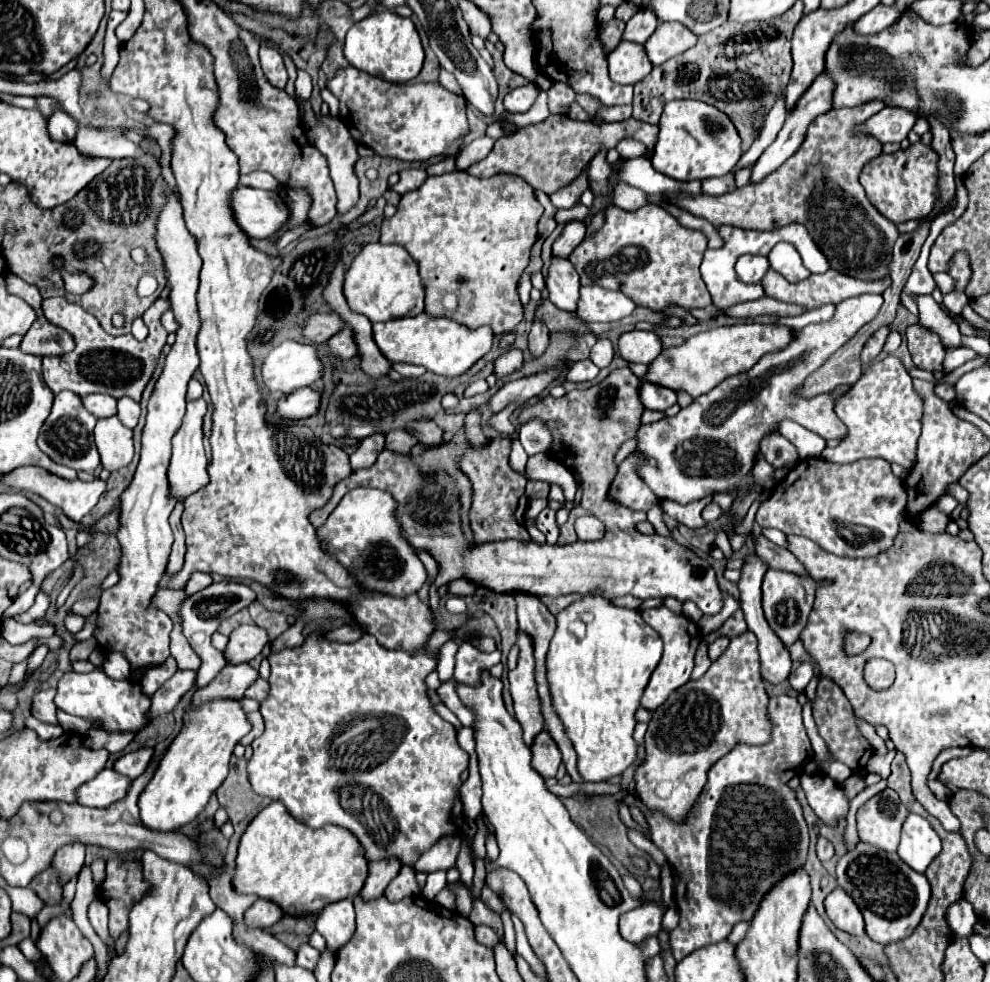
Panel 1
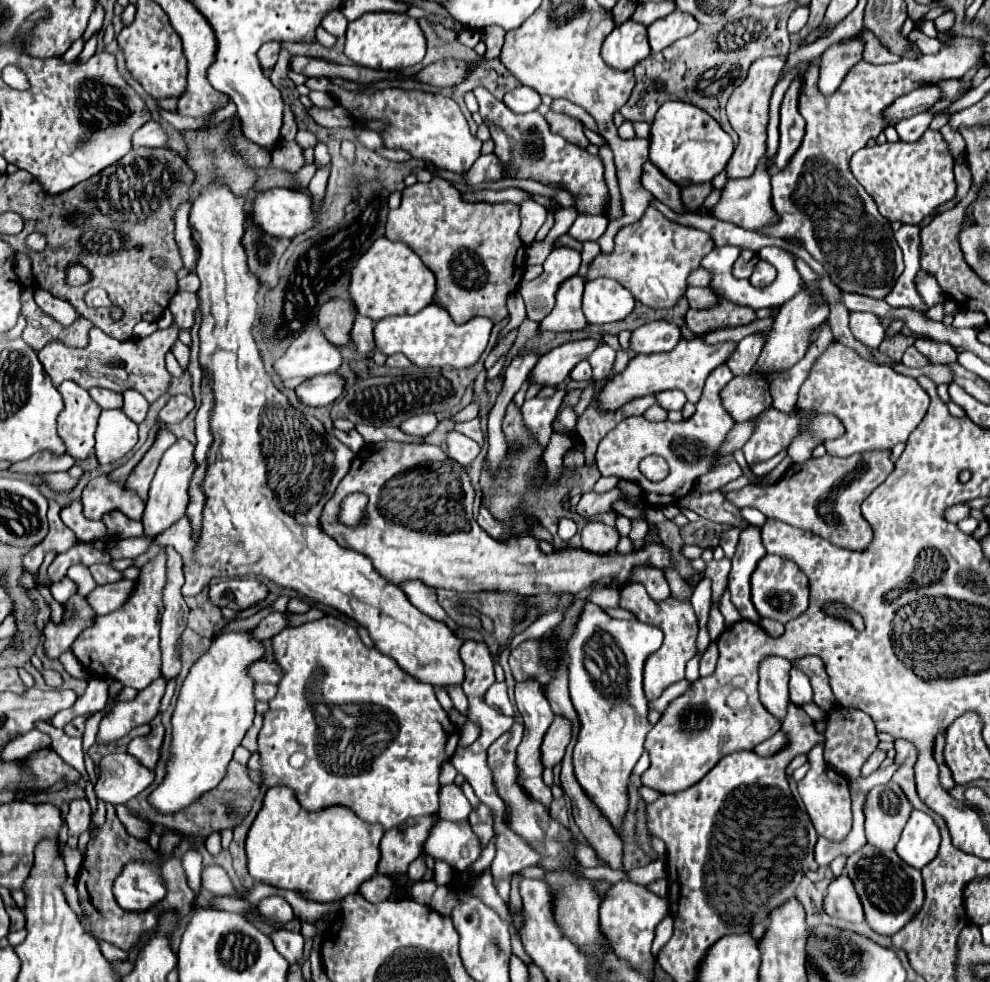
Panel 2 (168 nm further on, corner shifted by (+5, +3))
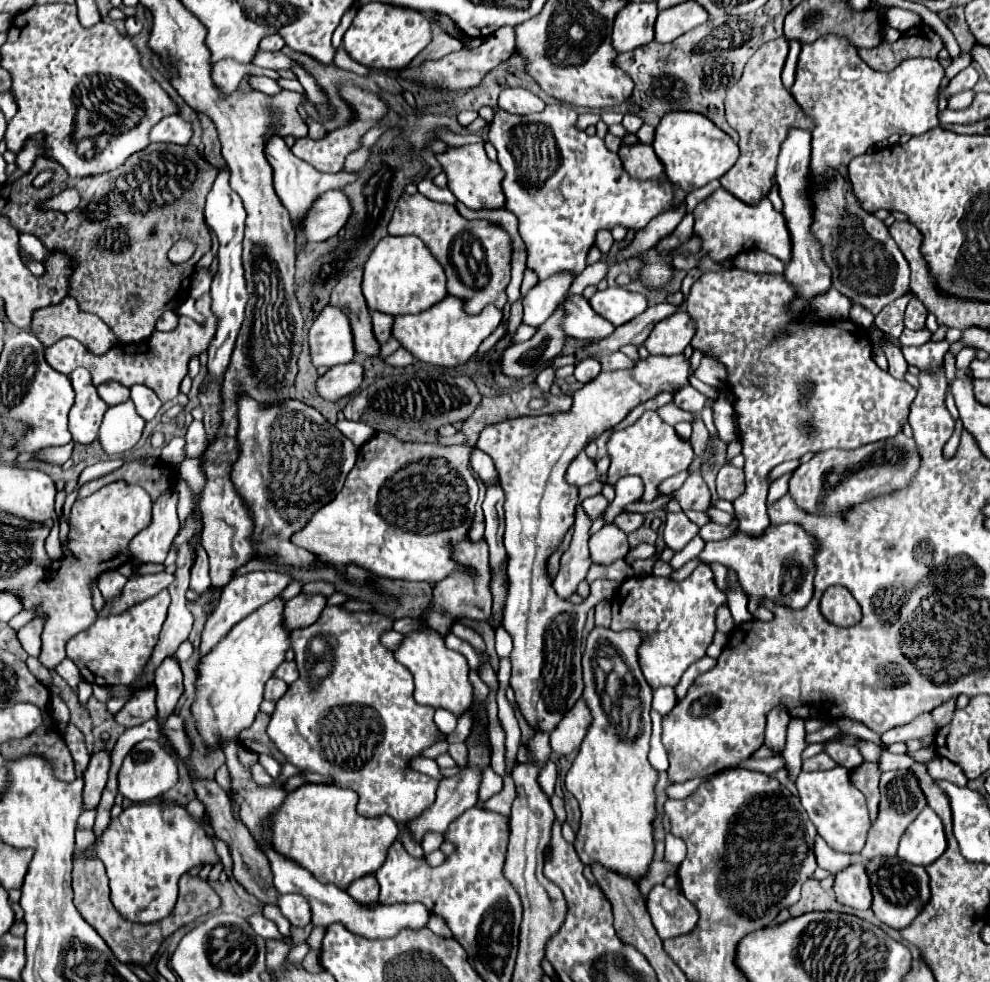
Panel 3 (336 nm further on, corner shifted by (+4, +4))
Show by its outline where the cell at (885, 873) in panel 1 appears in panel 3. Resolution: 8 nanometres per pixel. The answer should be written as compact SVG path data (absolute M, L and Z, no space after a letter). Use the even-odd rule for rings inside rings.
M893 855L893 857L873 857L867 861L865 871L869 875L871 893L873 893L873 913L875 917L885 923L891 929L905 929L923 909L923 905L929 901L929 875L925 873L925 867L917 867L907 863L905 859Z

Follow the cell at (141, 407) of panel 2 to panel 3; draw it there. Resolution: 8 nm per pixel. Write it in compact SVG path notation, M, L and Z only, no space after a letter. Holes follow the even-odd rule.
M133 385L131 389L131 401L135 403L137 413L145 419L145 421L153 421L153 417L157 415L157 411L161 409L161 401L159 397L145 385Z

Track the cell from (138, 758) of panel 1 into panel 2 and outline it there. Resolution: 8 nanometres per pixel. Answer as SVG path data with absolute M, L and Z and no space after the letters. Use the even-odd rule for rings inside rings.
M158 724L152 728L150 734L142 736L142 738L134 738L130 744L128 744L128 752L138 758L144 766L150 766L154 768L158 764L158 758L160 758L160 748L162 748L162 742L164 742L164 726Z

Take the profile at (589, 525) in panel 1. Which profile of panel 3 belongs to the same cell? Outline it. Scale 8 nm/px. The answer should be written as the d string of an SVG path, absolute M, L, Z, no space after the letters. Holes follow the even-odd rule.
M605 525L589 539L589 551L593 563L613 563L615 559L621 559L629 553L627 535L617 525Z

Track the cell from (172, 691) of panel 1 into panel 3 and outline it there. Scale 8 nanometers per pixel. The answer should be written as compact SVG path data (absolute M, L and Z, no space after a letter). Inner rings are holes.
M147 685L133 691L133 697L115 715L115 721L123 727L135 727L157 715L155 709L155 687Z

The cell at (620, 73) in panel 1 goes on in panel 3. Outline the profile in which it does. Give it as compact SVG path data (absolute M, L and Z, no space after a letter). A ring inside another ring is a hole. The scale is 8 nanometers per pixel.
M627 3L615 17L613 49L627 53L653 41L653 25L657 19L655 3Z

